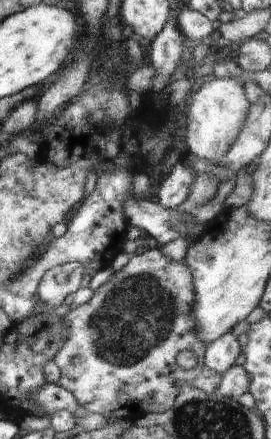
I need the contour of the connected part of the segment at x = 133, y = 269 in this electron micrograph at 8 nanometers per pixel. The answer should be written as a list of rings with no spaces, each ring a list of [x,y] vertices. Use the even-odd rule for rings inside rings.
[[[158,248],[135,254],[128,265],[112,273],[108,281],[98,287],[88,303],[79,305],[63,317],[68,337],[53,359],[62,371],[57,385],[70,391],[87,411],[100,413],[107,420],[124,419],[132,423],[148,414],[168,411],[184,387],[194,387],[208,394],[217,392],[221,374],[205,365],[207,345],[200,339],[194,305],[196,291],[192,269],[183,260],[174,261]],[[184,349],[192,350],[198,358],[198,365],[190,371],[184,371],[176,363],[178,353]],[[74,357],[78,357],[78,363],[72,363]]]

